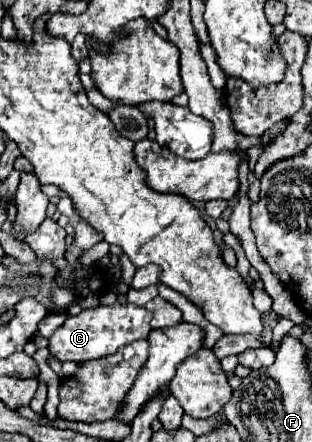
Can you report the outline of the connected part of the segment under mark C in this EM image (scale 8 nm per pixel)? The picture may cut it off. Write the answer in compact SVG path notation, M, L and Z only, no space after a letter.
M114 302L112 306L96 306L90 310L82 310L76 316L68 316L68 320L52 334L48 350L54 354L60 362L72 360L72 362L86 362L94 358L102 358L108 354L114 354L118 348L148 338L150 334L150 320L152 314L146 308L140 308L136 304L120 304Z

